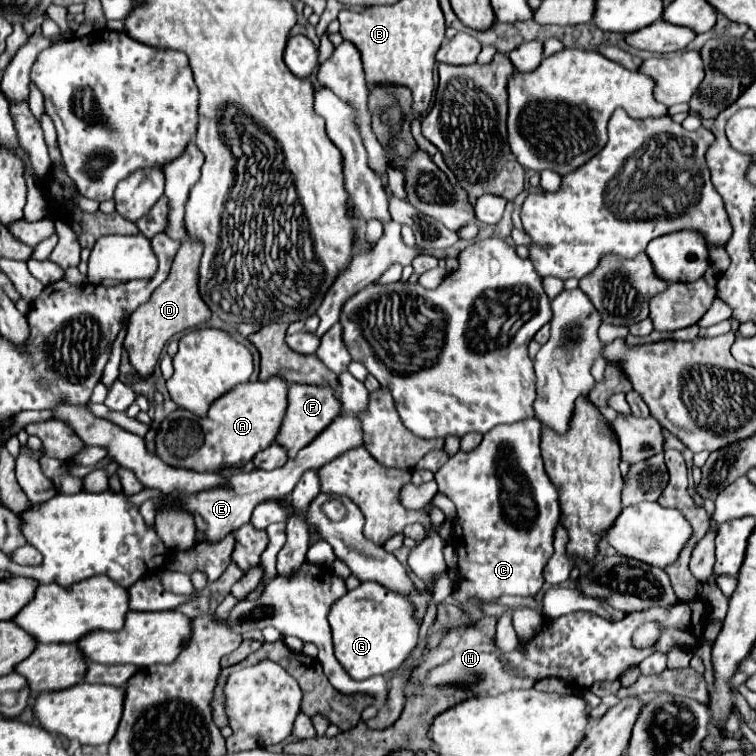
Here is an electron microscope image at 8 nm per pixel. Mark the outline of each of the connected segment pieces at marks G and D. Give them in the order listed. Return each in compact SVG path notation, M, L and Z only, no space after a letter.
M361 583L337 599L329 611L335 657L343 669L357 681L385 675L397 669L409 651L417 645L419 625L413 621L413 605L379 583Z
M185 239L175 255L175 261L171 265L169 277L153 291L151 299L137 307L137 311L129 317L127 337L125 337L125 349L129 353L131 365L137 369L141 377L149 377L155 363L159 361L161 349L165 343L179 331L195 327L199 323L205 323L211 317L209 307L205 307L199 291L197 291L197 263L201 259L201 243L195 239Z

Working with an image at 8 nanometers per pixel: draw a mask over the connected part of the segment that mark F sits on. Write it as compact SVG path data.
M289 385L289 403L281 431L277 433L277 443L287 449L289 457L295 457L305 445L309 445L337 415L341 413L341 403L329 387L311 387L311 385Z

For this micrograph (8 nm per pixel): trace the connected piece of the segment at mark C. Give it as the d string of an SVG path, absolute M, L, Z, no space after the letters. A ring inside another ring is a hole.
M523 419L521 423L493 427L493 431L483 435L483 441L475 449L459 449L435 473L439 493L447 495L457 507L453 537L455 551L459 555L459 585L453 597L459 603L465 603L467 597L479 597L483 603L491 603L501 595L529 597L543 585L543 569L547 559L553 555L553 529L561 517L561 509L557 501L557 487L543 469L539 427L541 423L537 423L537 419Z

